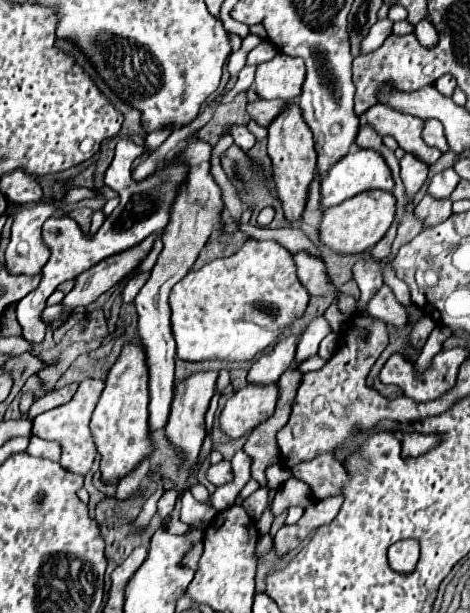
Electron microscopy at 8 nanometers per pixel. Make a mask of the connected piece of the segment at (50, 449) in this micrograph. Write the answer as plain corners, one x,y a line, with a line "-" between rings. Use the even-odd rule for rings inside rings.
37,436
29,438
29,446
25,450
31,456
39,456
39,458
47,458
53,462
59,462
61,458
61,448
57,442
49,442
49,440
41,440

